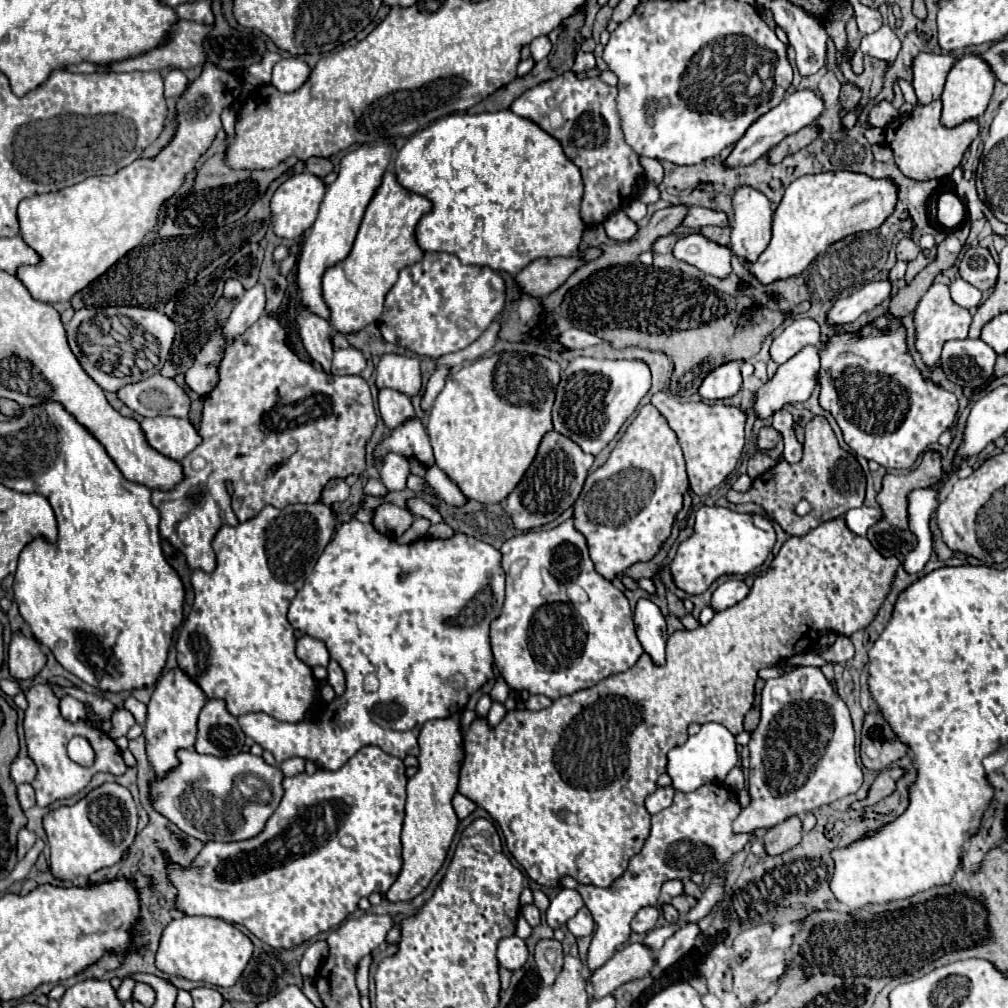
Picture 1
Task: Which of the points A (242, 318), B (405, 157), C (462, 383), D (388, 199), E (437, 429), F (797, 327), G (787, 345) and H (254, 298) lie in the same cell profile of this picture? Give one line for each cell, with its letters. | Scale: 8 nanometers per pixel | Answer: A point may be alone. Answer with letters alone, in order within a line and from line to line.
A H
B
C E
D
F G

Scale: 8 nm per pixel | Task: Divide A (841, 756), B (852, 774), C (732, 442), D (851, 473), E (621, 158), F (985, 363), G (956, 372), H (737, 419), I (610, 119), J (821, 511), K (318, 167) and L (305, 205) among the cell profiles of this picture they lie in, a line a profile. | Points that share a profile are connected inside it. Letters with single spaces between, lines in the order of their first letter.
A B
C H
D J
E I
F G
K
L

